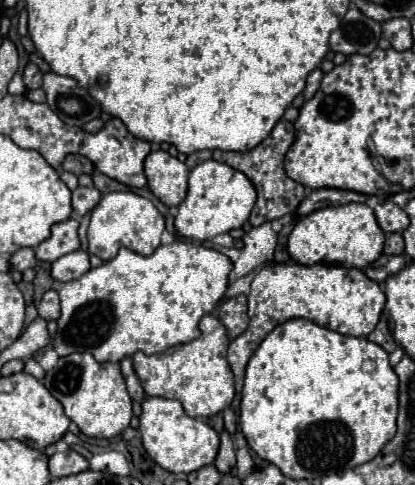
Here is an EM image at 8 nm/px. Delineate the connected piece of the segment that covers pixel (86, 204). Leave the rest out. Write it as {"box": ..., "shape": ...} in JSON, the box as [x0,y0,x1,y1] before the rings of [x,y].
{"box":[72,187,102,215],"shape":[[[76,187],[72,191],[72,211],[76,215],[86,215],[98,205],[100,197],[102,195],[96,187]]]}

